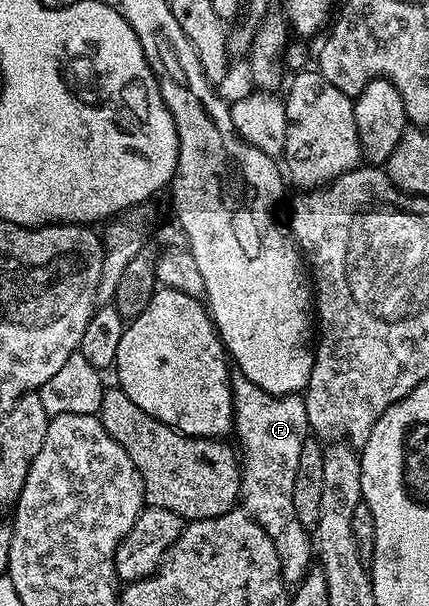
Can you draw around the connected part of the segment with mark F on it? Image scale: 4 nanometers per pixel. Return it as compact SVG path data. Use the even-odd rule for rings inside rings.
M237 376L233 378L233 430L237 438L241 441L239 445L239 458L243 463L241 467L241 492L239 495L240 505L245 513L250 514L253 520L259 524L259 528L263 528L263 532L267 532L267 536L271 536L271 544L275 544L275 552L279 552L279 560L281 561L281 574L285 577L286 583L296 584L305 579L305 573L311 569L311 563L315 558L315 547L311 541L310 531L303 524L299 524L299 516L295 516L295 500L291 500L291 492L295 488L295 468L299 468L299 452L303 452L303 444L306 438L310 437L309 421L307 420L307 408L305 407L304 397L300 393L287 394L277 397L267 393L263 388L259 388L251 380Z

